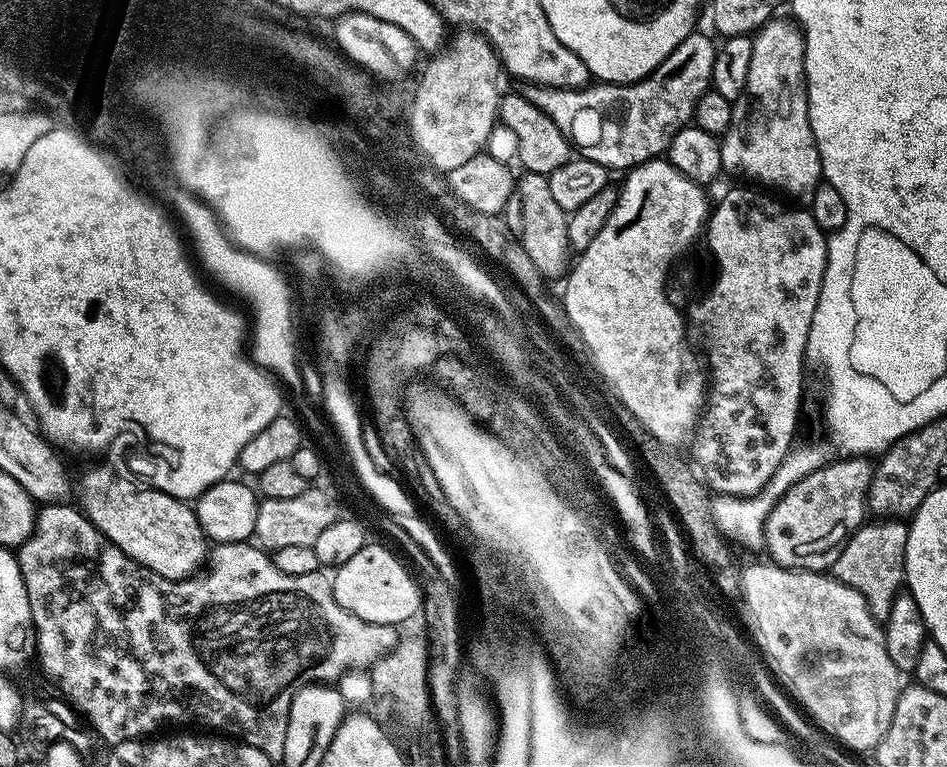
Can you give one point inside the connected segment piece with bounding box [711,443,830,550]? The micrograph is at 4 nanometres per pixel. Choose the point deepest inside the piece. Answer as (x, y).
(740, 519)

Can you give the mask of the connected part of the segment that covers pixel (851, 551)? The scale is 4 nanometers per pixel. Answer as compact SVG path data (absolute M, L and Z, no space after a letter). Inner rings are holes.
M880 518L877 524L865 522L844 541L835 553L830 569L831 575L846 586L858 590L871 610L872 617L881 622L887 621L894 598L901 595L905 587L904 559L908 541L908 524L900 518Z

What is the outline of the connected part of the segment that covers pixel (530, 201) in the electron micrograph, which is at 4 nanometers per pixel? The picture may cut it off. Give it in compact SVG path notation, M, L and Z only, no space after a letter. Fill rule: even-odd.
M524 172L515 185L515 195L520 195L520 230L518 228L519 245L530 256L531 262L544 278L550 276L563 277L566 272L566 254L568 255L568 239L566 238L566 226L568 216L558 206L554 194L550 191L548 177L537 172Z

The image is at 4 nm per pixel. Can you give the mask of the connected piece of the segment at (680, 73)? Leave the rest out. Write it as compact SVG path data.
M694 30L673 50L670 58L635 84L596 82L587 88L532 86L526 95L538 110L554 118L554 126L562 130L583 159L598 162L609 170L631 170L667 153L676 131L695 117L696 104L712 88L717 45L708 36Z

